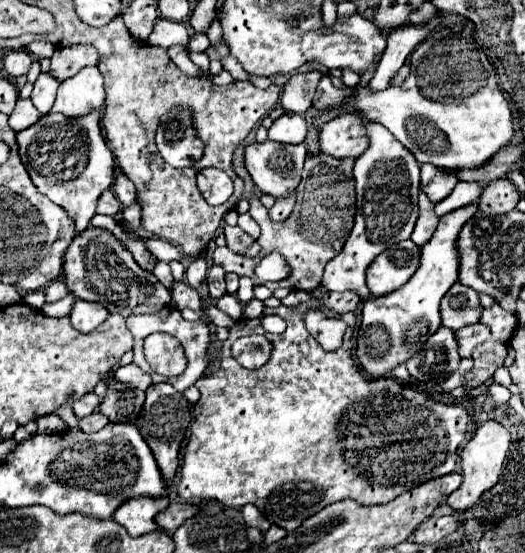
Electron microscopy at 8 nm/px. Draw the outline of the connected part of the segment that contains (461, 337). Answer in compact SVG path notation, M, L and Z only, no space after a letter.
M475 323L475 325L469 325L469 327L463 327L463 329L455 331L455 339L457 339L457 345L459 345L459 355L461 357L471 357L473 349L479 343L487 341L489 335L491 335L489 329L481 323Z

